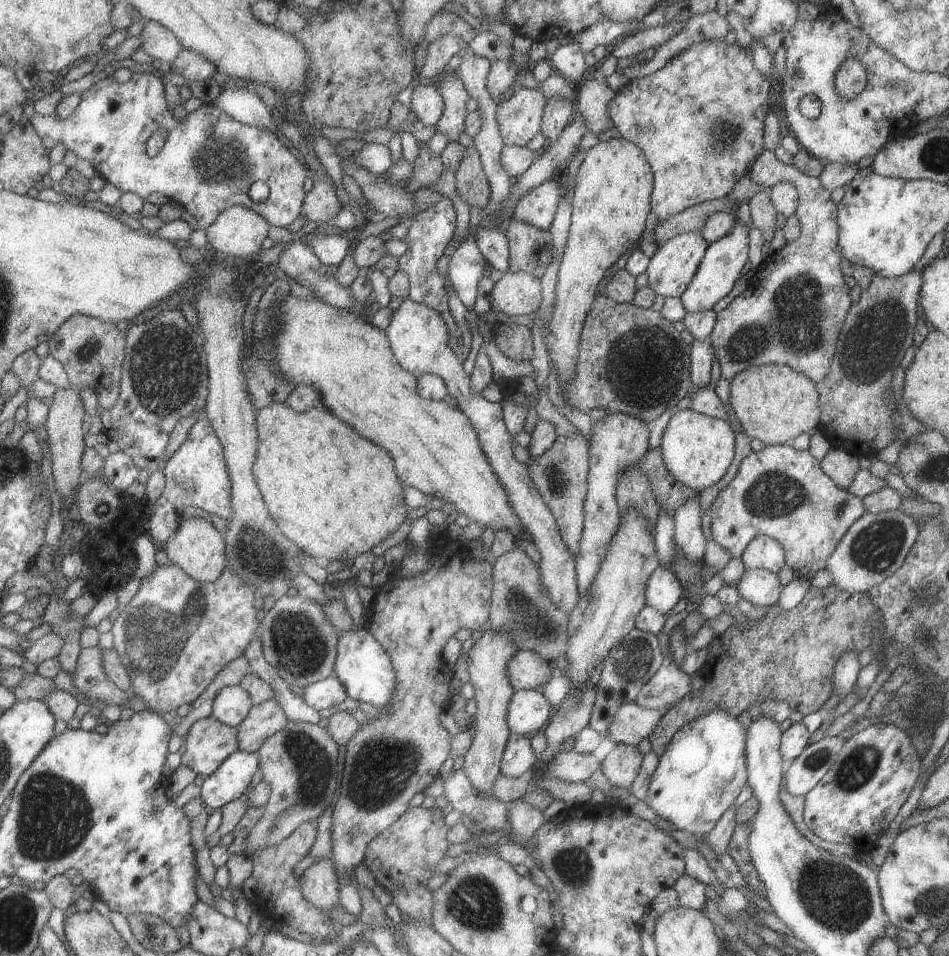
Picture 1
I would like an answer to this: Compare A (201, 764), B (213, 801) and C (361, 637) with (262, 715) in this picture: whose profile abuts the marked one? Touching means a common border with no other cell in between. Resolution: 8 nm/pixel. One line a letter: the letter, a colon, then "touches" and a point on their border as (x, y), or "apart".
A: touches (237, 737)
B: touches (246, 751)
C: apart

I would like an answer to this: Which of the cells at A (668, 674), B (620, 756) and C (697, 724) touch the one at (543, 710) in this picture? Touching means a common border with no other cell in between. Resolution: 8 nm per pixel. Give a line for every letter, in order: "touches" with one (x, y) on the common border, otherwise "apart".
A: apart
B: apart
C: apart

